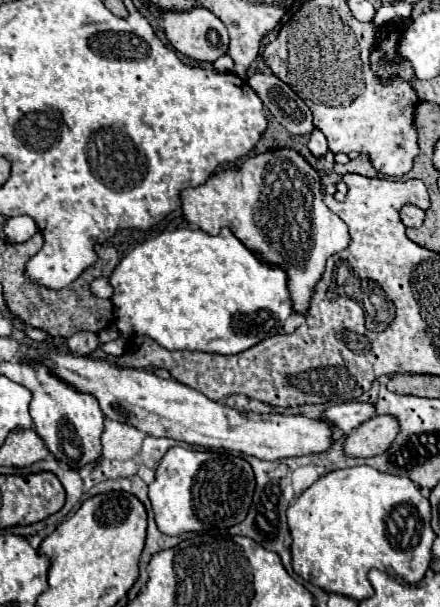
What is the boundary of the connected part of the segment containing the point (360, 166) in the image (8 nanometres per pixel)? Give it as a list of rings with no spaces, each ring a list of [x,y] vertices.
[[[361,155],[361,157],[357,157],[357,159],[351,159],[347,165],[335,163],[335,173],[339,173],[339,175],[357,173],[357,175],[365,175],[365,177],[383,177],[383,175],[379,175],[379,173],[373,169],[373,165],[371,165],[371,161],[369,161],[367,155]]]

